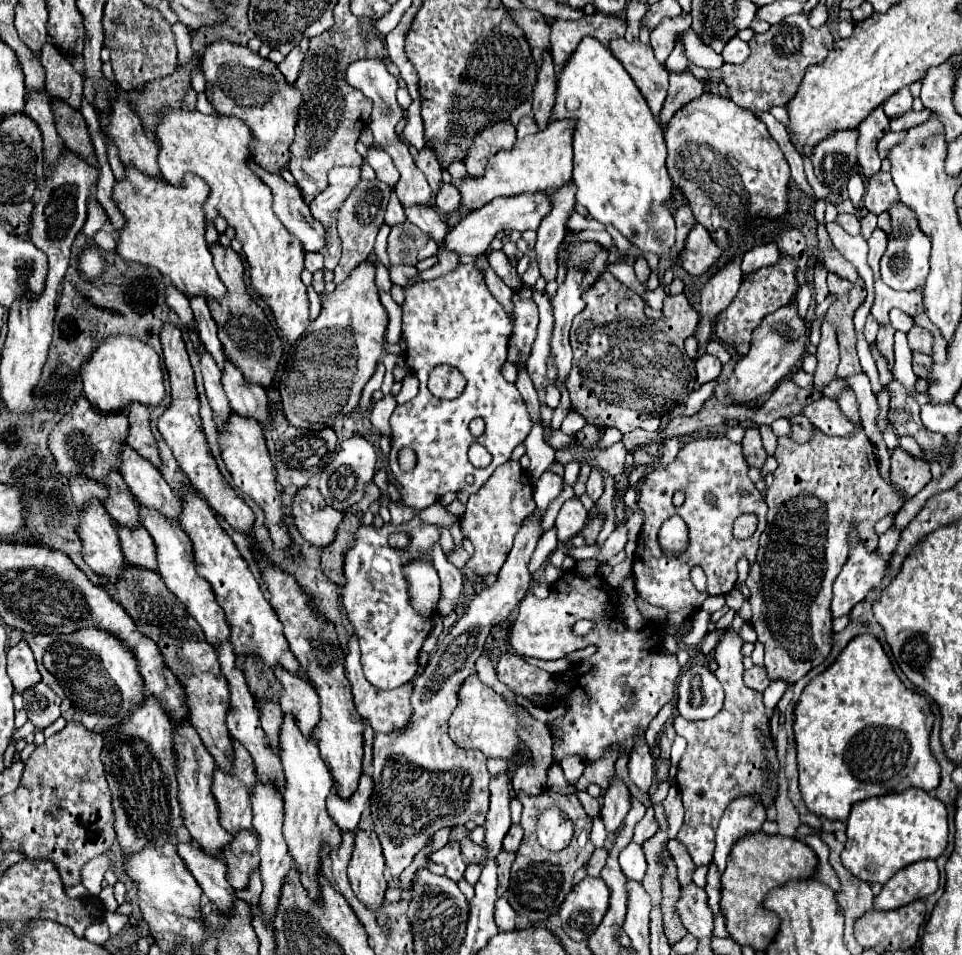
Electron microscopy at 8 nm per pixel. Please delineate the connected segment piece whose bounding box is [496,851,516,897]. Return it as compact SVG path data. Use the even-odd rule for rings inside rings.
M500 851L500 855L496 857L498 861L498 897L502 897L508 889L508 879L510 879L510 865L514 861L514 853L504 853Z

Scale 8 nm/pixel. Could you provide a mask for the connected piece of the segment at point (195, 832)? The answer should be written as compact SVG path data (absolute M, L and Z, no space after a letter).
M182 719L180 725L174 725L174 757L176 757L176 777L178 777L178 791L180 791L180 809L182 809L182 819L184 827L190 831L192 839L202 845L208 853L214 857L220 857L220 845L226 841L232 841L232 835L220 827L216 821L216 801L212 801L212 771L214 771L214 759L212 755L204 749L196 729Z

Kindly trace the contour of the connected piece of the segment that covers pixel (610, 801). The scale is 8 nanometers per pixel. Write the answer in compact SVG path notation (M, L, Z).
M614 779L610 789L604 793L604 803L600 809L600 817L608 833L616 833L622 827L624 817L628 813L628 805L630 805L628 787L622 781Z

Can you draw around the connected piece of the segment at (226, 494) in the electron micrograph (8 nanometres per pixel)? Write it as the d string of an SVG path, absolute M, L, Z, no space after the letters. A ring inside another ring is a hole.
M168 323L162 327L160 331L160 341L162 341L162 355L164 355L164 365L168 369L170 375L170 393L172 393L172 401L166 407L166 411L158 417L158 431L164 437L164 441L168 443L168 447L172 449L180 469L186 473L188 481L192 483L192 487L210 503L210 507L224 517L224 521L240 533L250 533L252 525L254 525L254 513L252 509L236 495L236 491L226 483L226 479L222 477L222 473L218 471L218 465L214 461L214 457L210 455L208 449L208 441L206 435L202 431L202 423L200 423L200 415L198 415L198 393L196 393L196 385L194 385L194 371L190 367L190 359L188 353L184 349L184 341L182 341L182 333L176 325Z

